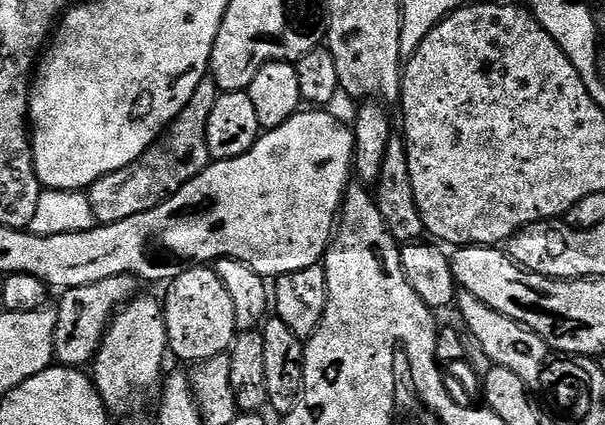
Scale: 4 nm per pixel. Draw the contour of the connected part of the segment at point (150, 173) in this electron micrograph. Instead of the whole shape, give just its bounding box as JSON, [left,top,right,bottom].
[87,77,219,226]

